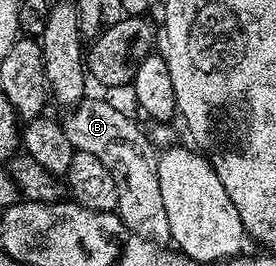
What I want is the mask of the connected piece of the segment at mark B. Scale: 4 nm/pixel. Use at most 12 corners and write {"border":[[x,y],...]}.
{"border":[[103,99],[65,119],[76,151],[117,185],[130,234],[163,245],[159,155],[148,132]]}

